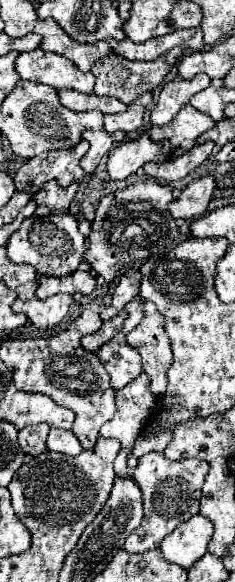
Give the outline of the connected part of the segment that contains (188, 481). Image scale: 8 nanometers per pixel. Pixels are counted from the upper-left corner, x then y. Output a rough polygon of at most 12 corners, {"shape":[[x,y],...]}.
{"shape":[[138,459],[132,479],[144,519],[124,543],[130,553],[198,513],[208,471],[200,459]]}

